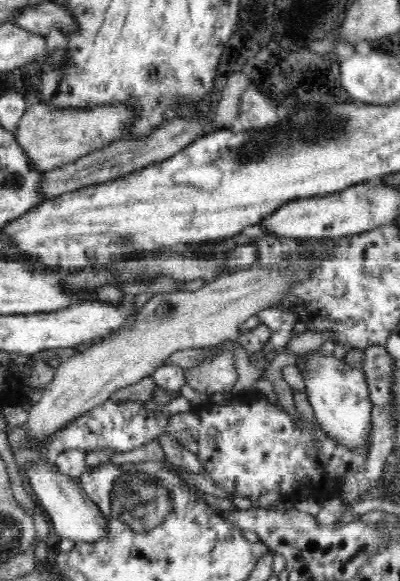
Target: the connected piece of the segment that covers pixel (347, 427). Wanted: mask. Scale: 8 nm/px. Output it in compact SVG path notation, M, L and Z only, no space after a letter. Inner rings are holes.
M312 353L312 355L302 356L302 359L298 359L298 369L300 369L300 373L306 381L307 398L314 407L314 415L319 418L320 426L328 435L334 435L334 437L342 439L348 447L362 445L364 437L370 433L372 409L367 376L363 369L349 366L342 358L336 359L333 355L324 357L324 355L318 355L318 353Z

